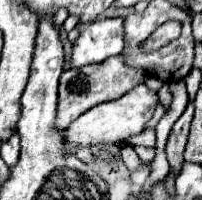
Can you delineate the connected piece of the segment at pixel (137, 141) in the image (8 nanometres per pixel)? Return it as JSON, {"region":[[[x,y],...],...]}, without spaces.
{"region":[[[146,129],[143,132],[141,132],[139,135],[130,137],[129,139],[126,139],[125,141],[122,141],[119,144],[129,144],[129,145],[143,145],[148,147],[146,144],[155,144],[156,145],[156,133],[154,129]]]}

